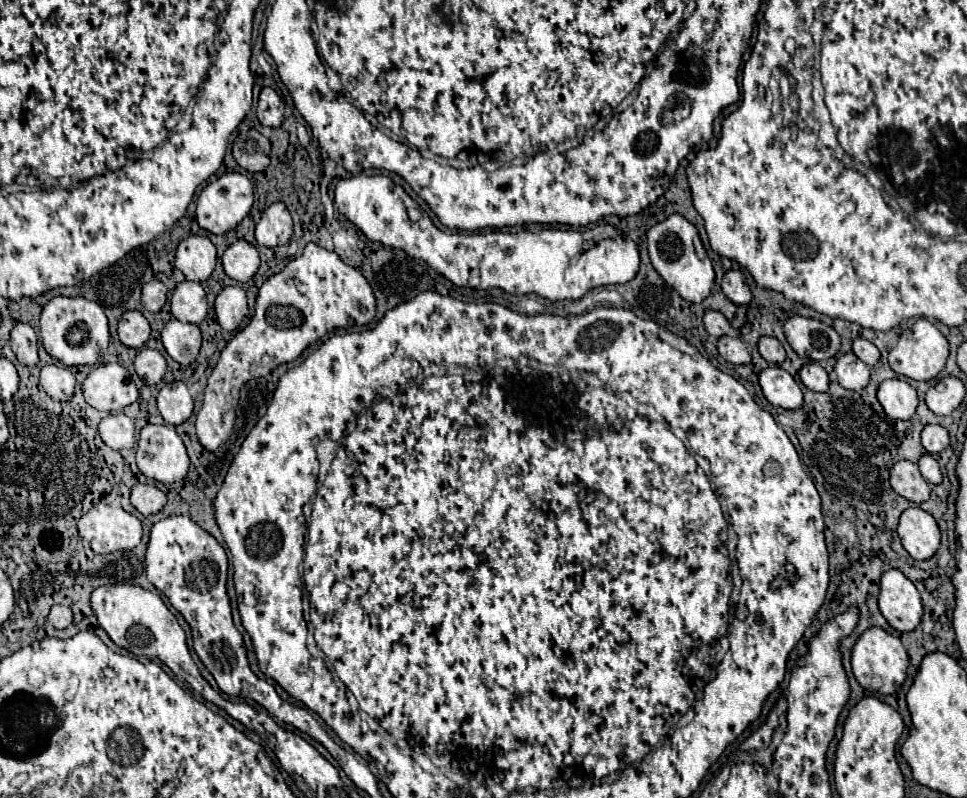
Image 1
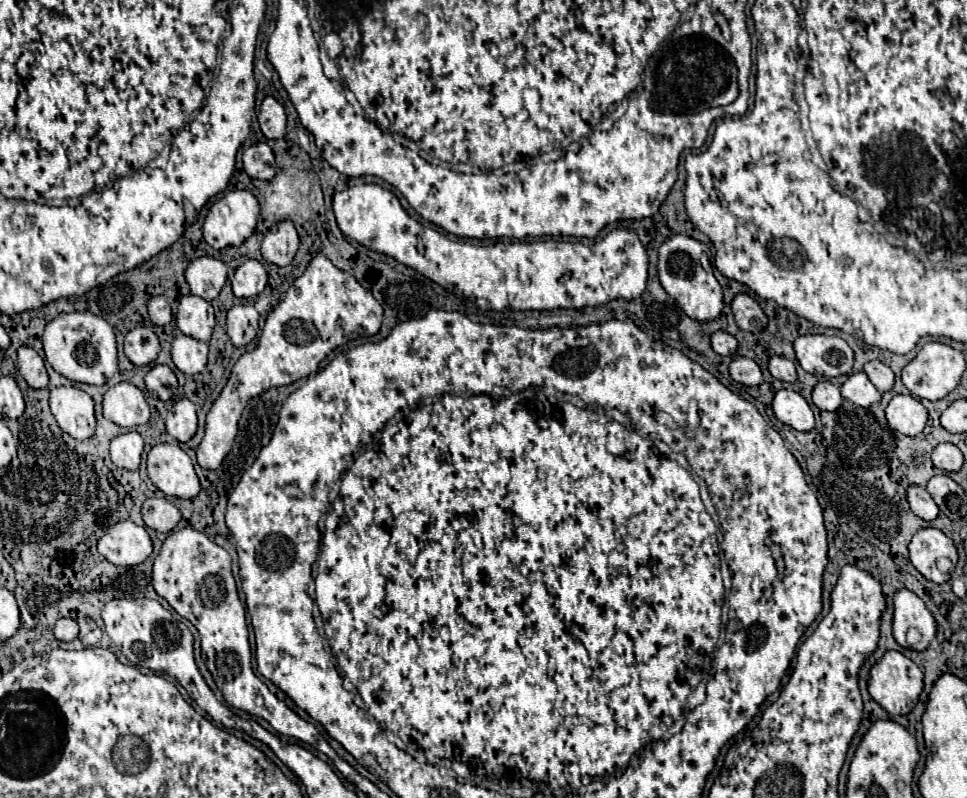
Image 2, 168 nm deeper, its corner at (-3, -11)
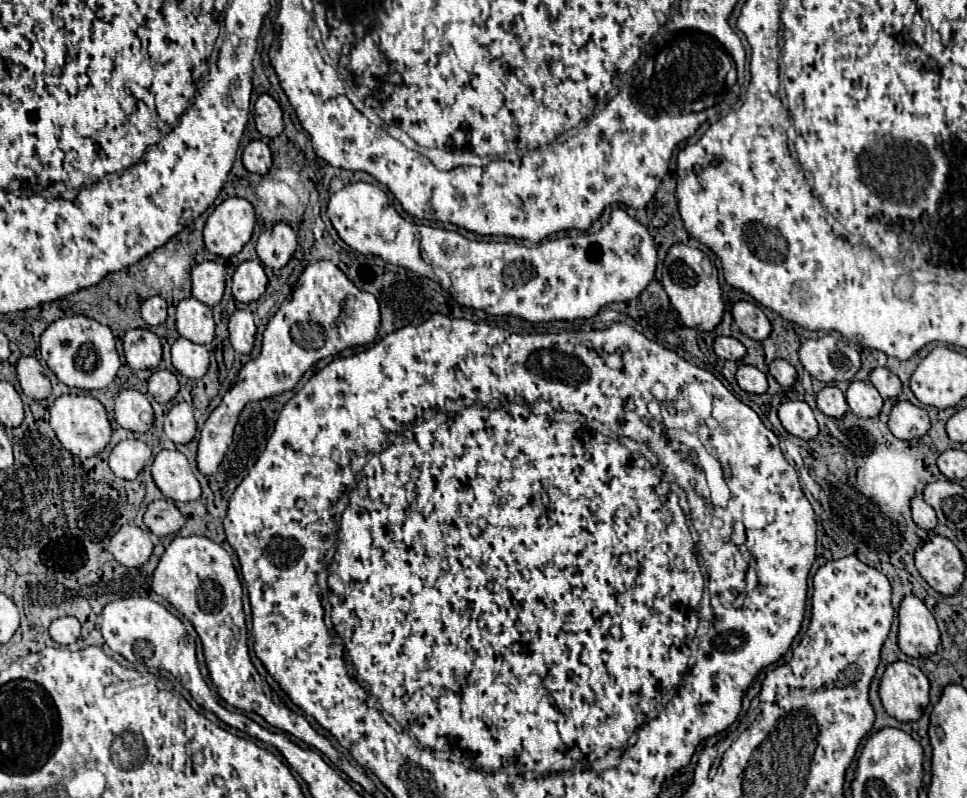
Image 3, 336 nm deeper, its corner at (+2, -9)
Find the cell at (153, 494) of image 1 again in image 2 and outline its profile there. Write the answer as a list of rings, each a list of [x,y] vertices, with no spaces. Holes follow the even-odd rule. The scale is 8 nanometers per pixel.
[[[146,499],[142,507],[146,527],[156,533],[170,533],[182,519],[178,507],[168,499]]]

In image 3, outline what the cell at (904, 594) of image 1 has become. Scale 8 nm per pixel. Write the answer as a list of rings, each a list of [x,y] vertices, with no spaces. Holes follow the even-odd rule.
[[[907,595],[899,605],[899,649],[909,657],[921,657],[919,645],[925,647],[925,653],[935,653],[939,645],[939,629],[935,617],[925,607],[925,603],[913,595]]]

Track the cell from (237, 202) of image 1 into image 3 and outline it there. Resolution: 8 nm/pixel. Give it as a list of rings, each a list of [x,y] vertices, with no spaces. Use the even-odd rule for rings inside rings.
[[[229,197],[209,215],[203,237],[205,247],[221,257],[231,257],[251,239],[255,227],[253,205],[243,197]]]

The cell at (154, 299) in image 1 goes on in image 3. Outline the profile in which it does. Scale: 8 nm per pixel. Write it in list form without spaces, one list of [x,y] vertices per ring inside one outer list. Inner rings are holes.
[[[149,297],[143,305],[141,305],[141,317],[147,325],[157,327],[167,319],[167,303],[161,297]]]

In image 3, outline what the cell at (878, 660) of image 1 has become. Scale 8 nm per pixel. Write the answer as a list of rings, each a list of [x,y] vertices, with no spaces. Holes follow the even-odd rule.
[[[889,663],[881,677],[879,697],[885,711],[897,721],[917,721],[929,705],[929,679],[911,663]]]

